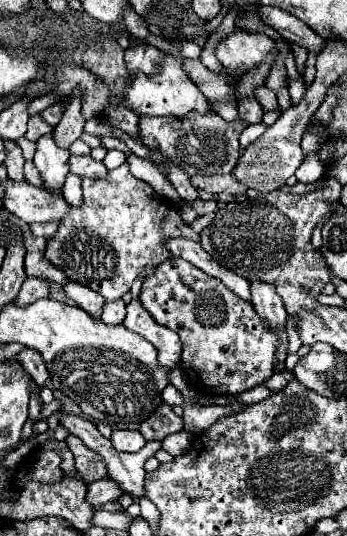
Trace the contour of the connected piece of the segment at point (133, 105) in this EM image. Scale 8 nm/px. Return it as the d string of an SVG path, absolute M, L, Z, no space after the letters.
M165 55L163 65L157 75L143 75L139 73L135 79L129 79L125 83L125 97L121 101L125 107L133 109L139 115L173 115L183 117L189 111L207 113L211 109L209 99L199 91L199 87L191 81L191 77L183 71L181 61L173 55Z

